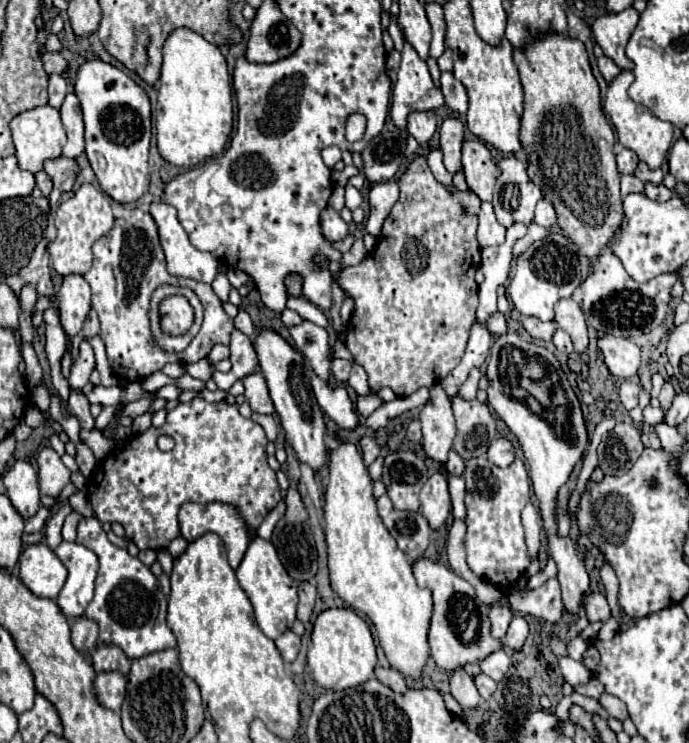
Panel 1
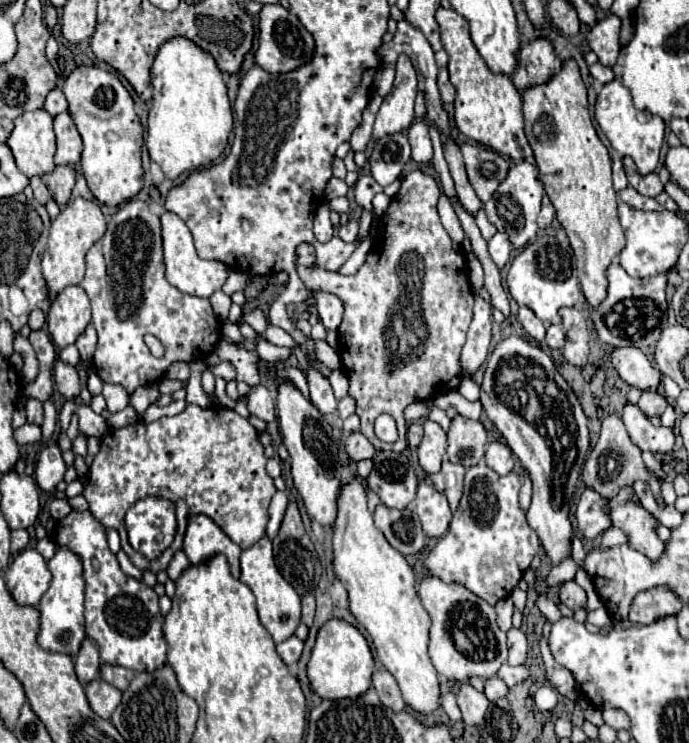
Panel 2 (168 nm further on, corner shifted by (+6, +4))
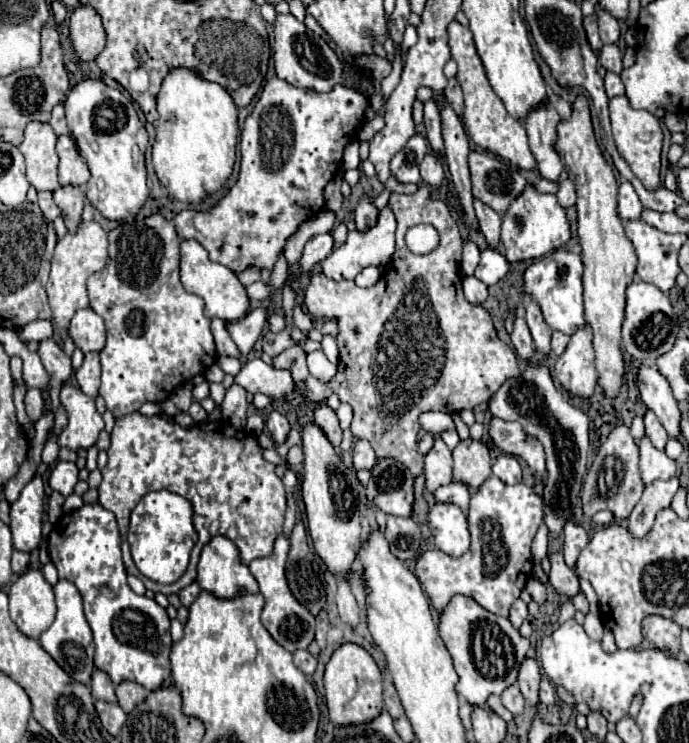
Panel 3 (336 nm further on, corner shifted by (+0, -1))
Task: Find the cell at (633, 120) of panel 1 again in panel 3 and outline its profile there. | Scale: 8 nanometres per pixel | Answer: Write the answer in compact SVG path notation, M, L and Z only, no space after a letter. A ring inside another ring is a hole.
M616 96L610 100L610 120L612 120L614 144L620 156L628 162L634 176L648 190L656 190L660 186L660 150L662 150L662 130L658 118L646 110L632 108L626 96Z

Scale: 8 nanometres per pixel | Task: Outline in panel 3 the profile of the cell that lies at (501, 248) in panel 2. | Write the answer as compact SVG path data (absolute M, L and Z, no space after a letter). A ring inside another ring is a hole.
M488 248L482 252L482 260L476 266L474 276L482 280L484 284L496 284L500 278L504 278L508 272L508 260L494 248Z

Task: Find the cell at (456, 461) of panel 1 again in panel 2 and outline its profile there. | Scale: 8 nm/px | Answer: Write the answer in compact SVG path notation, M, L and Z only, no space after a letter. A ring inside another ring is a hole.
M444 459L442 469L430 477L434 487L448 499L452 511L458 507L458 501L462 497L464 473L466 473L466 469L462 465L456 465L456 463L450 463L448 459Z

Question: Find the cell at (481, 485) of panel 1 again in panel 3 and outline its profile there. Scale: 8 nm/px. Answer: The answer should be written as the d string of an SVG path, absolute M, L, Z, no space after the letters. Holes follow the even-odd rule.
M490 476L470 498L468 522L472 532L470 550L460 558L424 552L416 562L416 576L438 614L454 594L476 600L484 610L506 616L532 574L530 544L542 522L542 500L526 484L508 486Z

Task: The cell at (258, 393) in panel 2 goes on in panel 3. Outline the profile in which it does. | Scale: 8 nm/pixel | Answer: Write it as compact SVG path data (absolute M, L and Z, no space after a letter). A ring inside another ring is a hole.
M274 410L274 412L268 414L266 428L270 430L270 434L276 440L276 444L284 444L286 438L288 438L288 432L290 432L290 422L288 422L288 418L284 414Z

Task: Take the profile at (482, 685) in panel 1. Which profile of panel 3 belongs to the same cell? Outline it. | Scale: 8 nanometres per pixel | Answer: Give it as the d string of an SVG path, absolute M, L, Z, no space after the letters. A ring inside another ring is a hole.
M514 684L514 686L510 686L510 688L506 688L504 692L502 692L502 704L514 714L514 716L518 716L518 714L522 714L524 712L524 708L526 708L526 702L524 702L524 696L522 696L522 692L518 690L518 686Z

